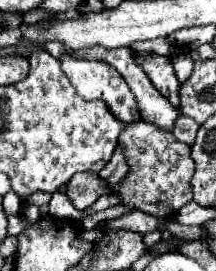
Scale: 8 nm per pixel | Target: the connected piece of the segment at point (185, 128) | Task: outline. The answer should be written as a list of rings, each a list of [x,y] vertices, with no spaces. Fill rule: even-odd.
[[[180,116],[180,118],[176,120],[176,126],[174,126],[174,136],[176,136],[180,142],[186,142],[186,144],[192,146],[198,128],[200,128],[200,126],[198,126],[192,118]]]

